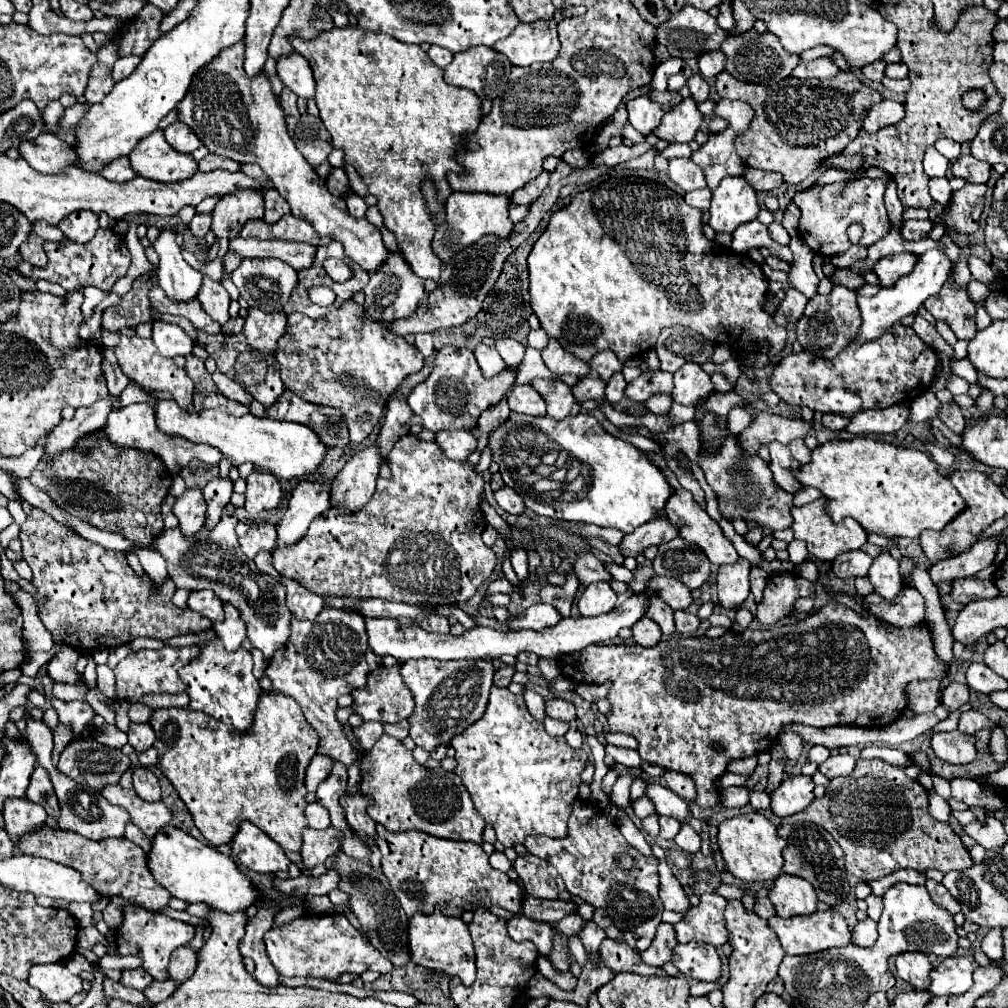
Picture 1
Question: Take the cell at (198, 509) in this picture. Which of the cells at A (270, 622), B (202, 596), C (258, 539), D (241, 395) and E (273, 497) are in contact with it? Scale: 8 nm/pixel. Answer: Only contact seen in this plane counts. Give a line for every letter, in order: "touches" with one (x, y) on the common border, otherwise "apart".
A: touches (185, 536)
B: apart
C: apart
D: apart
E: apart

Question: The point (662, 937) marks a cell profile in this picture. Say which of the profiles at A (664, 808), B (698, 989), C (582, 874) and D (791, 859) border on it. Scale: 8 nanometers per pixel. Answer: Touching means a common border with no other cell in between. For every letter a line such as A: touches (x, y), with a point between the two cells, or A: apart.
A: apart
B: apart
C: touches (652, 939)
D: apart

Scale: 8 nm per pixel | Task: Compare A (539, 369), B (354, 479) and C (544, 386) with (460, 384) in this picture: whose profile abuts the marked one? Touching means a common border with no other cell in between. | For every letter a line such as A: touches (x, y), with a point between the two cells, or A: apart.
A: touches (514, 380)
B: apart
C: apart

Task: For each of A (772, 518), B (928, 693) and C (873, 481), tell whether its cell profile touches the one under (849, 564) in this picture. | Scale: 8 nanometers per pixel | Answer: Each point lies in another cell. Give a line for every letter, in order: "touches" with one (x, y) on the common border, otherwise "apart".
A: apart
B: apart
C: apart

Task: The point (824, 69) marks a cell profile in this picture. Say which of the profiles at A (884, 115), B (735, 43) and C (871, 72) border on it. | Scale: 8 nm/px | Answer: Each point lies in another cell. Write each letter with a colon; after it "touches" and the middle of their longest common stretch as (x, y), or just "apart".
A: apart
B: touches (795, 67)
C: apart

